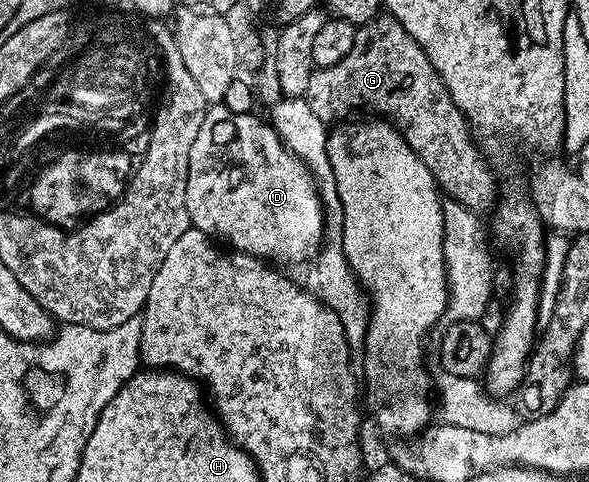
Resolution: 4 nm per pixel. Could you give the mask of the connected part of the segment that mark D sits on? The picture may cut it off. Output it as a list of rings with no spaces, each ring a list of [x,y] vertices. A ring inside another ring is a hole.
[[[254,112],[233,114],[231,137],[223,133],[223,125],[227,125],[227,121],[211,121],[208,113],[205,119],[201,119],[197,139],[193,139],[193,147],[189,147],[189,175],[185,187],[189,219],[194,228],[230,247],[234,252],[302,266],[308,259],[314,258],[325,240],[323,201],[305,162],[283,146],[279,134],[264,118],[263,122],[255,116]]]

